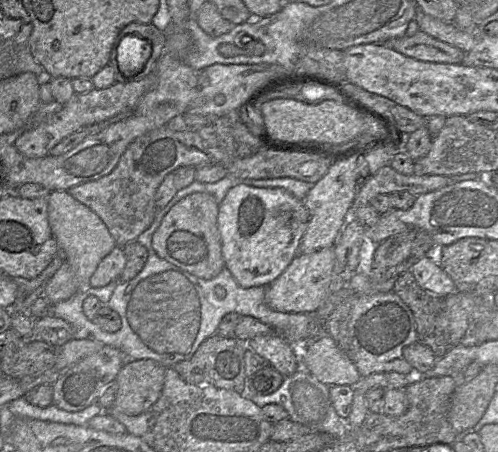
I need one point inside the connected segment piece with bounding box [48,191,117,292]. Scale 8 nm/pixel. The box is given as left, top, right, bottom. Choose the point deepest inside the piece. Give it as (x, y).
(83, 239)

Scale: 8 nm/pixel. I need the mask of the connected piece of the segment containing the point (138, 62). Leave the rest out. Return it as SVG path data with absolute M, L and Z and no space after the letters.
M137 35L123 37L115 47L118 68L124 76L134 76L145 66L152 54L151 43Z

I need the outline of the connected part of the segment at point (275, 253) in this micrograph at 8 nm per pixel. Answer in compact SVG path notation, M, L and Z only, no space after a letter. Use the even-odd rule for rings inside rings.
M236 180L236 184L228 191L218 207L218 229L226 268L243 288L270 285L298 255L308 222L309 211L304 201L297 199L287 190L253 187Z

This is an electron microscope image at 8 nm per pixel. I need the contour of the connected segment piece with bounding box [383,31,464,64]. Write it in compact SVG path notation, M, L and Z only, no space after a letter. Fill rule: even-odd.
M419 31L413 36L392 38L383 43L402 55L435 63L461 64L464 52L446 42Z

